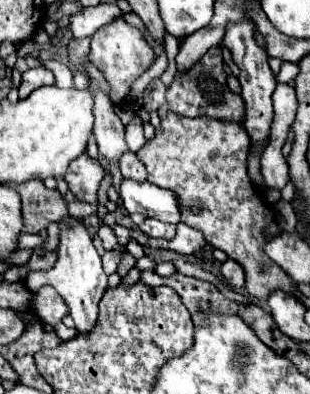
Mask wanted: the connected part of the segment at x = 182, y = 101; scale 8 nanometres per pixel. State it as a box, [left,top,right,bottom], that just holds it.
[167,47,245,123]

